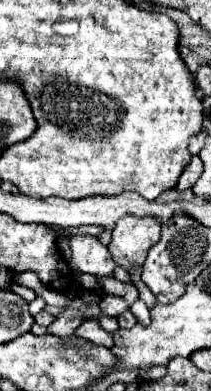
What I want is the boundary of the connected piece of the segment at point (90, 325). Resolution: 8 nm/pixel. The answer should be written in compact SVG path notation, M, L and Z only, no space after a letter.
M85 320L77 330L75 330L77 336L93 342L93 344L99 344L99 346L107 346L111 348L113 346L113 338L109 332L105 332L95 320Z

